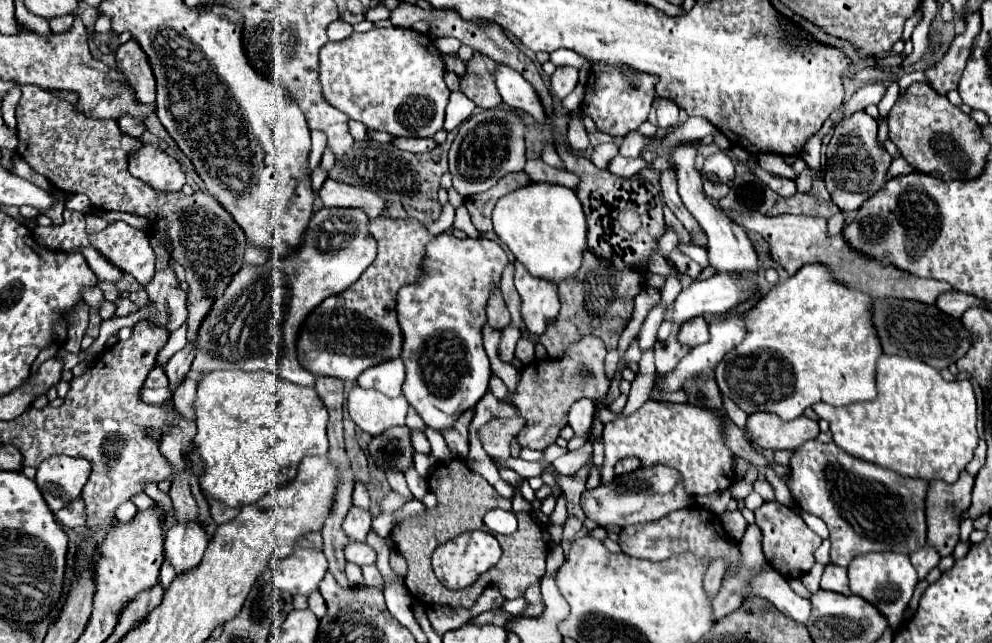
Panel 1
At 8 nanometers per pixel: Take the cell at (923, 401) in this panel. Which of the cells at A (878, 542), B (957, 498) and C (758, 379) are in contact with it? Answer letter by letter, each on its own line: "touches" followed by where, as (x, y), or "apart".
A: touches (876, 463)
B: touches (947, 481)
C: touches (856, 401)

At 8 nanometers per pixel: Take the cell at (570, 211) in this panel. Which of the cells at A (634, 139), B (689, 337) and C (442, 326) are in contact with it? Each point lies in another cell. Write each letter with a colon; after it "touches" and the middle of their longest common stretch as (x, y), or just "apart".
A: apart
B: apart
C: touches (501, 244)

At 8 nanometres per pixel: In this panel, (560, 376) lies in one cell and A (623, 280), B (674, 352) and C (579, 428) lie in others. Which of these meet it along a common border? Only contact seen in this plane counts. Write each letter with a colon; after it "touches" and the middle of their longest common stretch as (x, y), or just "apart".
A: touches (578, 340)
B: apart
C: touches (576, 402)

